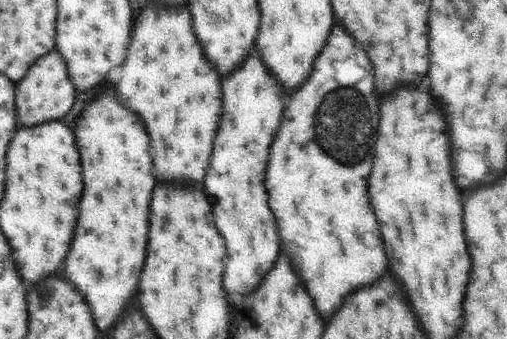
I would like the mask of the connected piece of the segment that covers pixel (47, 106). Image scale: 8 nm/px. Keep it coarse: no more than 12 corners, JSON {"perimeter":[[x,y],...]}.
{"perimeter":[[59,50],[16,84],[19,126],[63,118],[75,86]]}

